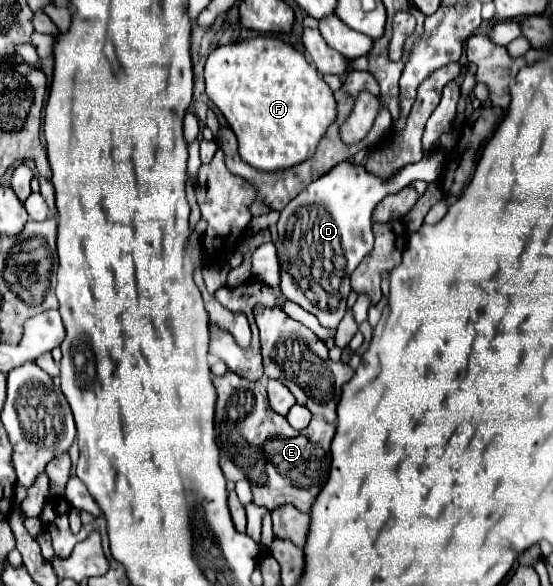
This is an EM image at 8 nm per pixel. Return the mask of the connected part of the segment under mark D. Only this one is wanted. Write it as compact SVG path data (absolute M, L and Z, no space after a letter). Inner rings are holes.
M432 150L432 152L428 152L420 162L416 162L416 164L406 164L402 170L398 170L398 172L394 172L392 176L387 180L382 180L380 176L376 176L376 174L370 174L370 172L366 172L366 168L362 166L362 164L350 164L348 160L346 162L340 162L340 164L336 164L336 168L332 168L328 174L324 174L324 176L320 176L318 180L314 180L312 184L308 184L308 188L304 188L282 212L280 212L280 220L278 220L278 242L276 242L276 248L278 248L278 256L280 256L280 264L282 264L282 282L280 282L280 290L284 292L284 296L288 298L288 300L292 300L292 302L296 302L296 304L300 304L306 312L310 312L310 314L314 314L318 320L320 320L320 324L324 326L324 328L330 328L330 330L336 330L338 328L338 322L344 318L344 312L346 312L346 296L348 296L348 290L350 290L350 286L348 284L340 284L340 272L344 272L342 276L342 280L348 280L348 276L354 272L354 268L362 262L362 258L366 256L366 254L370 254L370 250L372 250L372 246L374 246L374 236L372 236L372 220L370 220L370 214L372 214L372 210L376 208L376 204L382 200L382 198L386 198L388 194L396 194L396 192L400 192L402 188L408 186L410 182L414 182L414 180L424 180L424 182L434 182L438 176L440 176L440 168L442 168L442 160L444 160L444 154L440 152L440 150ZM328 284L340 284L338 288L336 288L336 292L338 292L338 296L340 296L340 300L338 300L338 306L336 308L326 308L326 310L322 310L322 308L318 308L318 304L328 304L328 292L332 292L332 288L328 288Z

